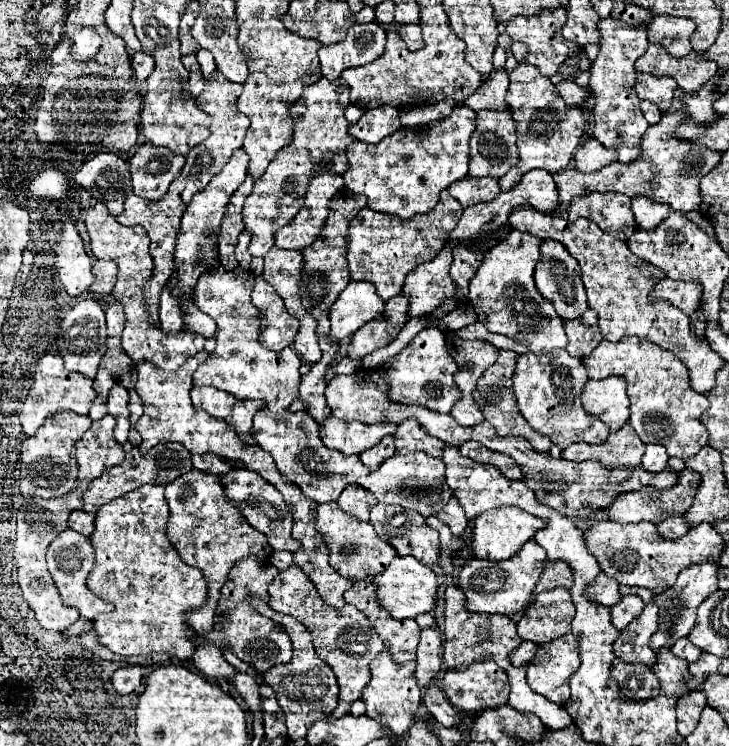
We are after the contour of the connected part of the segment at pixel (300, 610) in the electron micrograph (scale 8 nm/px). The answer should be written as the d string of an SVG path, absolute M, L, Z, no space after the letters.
M290 566L288 570L280 572L268 586L268 596L270 596L268 604L272 610L294 616L310 632L316 654L332 668L340 684L338 708L332 712L330 718L346 716L350 704L362 696L364 686L370 682L370 662L384 650L384 644L378 638L376 630L372 628L370 620L356 606L346 604L344 608L330 608L328 604L324 604L314 584L302 574L298 566Z

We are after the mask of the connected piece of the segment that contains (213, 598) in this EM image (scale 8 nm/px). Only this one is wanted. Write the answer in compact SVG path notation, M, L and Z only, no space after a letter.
M190 470L176 478L174 482L166 484L166 500L170 506L170 518L168 518L168 538L176 546L176 552L180 558L188 564L198 568L206 582L208 582L208 598L206 606L190 610L186 614L186 624L198 632L206 634L214 628L214 610L220 598L220 588L226 582L226 576L230 568L242 560L244 556L262 556L268 558L272 554L272 548L266 540L266 536L246 522L238 508L226 500L224 488L214 474L206 474L200 470Z

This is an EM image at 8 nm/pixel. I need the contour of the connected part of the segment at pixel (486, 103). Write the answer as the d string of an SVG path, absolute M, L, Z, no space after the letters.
M492 70L490 80L484 80L478 90L464 100L464 106L480 112L480 110L508 110L504 96L508 88L508 72L506 70Z

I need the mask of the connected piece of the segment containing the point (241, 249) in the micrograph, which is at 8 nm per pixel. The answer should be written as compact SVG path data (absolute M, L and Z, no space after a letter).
M242 232L240 238L238 238L238 244L236 244L236 258L240 262L240 268L248 270L250 268L250 252L248 252L248 244L250 244L250 234L248 232Z

